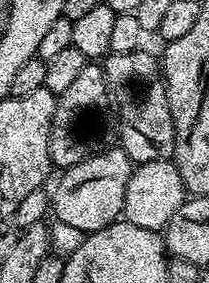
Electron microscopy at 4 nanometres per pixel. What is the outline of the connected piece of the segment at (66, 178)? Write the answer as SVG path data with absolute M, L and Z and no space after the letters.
M104 148L75 166L69 166L57 176L58 183L50 194L50 210L57 221L80 228L82 233L95 234L100 228L112 225L122 218L124 192L128 192L128 180L132 163L120 148Z

